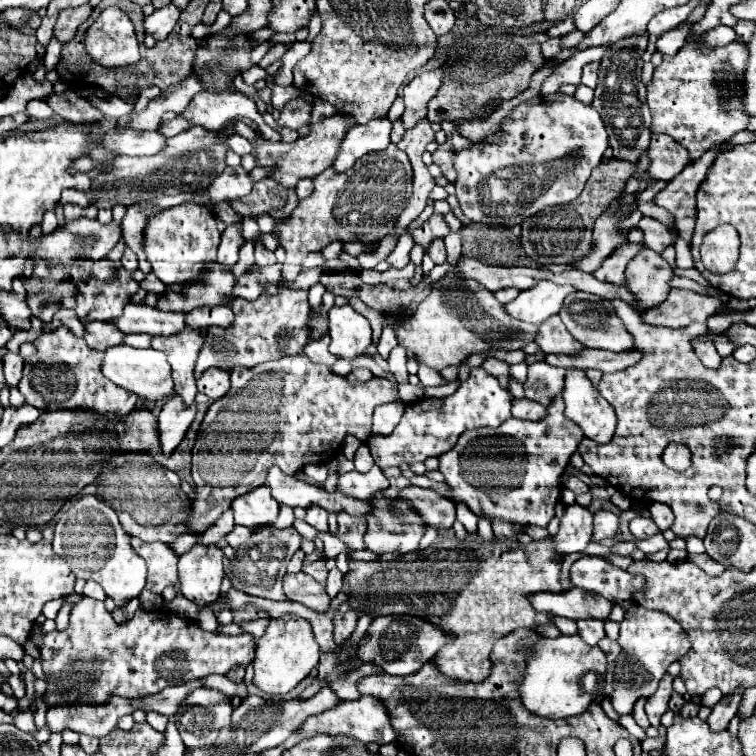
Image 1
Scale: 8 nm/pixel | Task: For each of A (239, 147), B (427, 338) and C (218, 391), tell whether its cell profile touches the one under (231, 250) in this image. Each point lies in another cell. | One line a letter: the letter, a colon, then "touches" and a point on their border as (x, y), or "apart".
A: apart
B: apart
C: apart

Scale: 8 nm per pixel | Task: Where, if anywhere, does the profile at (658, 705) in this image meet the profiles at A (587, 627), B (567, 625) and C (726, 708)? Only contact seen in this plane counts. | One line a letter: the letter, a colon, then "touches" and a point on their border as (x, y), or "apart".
A: apart
B: apart
C: apart

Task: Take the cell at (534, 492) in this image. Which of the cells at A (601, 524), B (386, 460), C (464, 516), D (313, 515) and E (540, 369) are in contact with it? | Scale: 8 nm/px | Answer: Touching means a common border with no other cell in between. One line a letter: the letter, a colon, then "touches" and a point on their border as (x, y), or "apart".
A: apart
B: touches (473, 429)
C: touches (468, 509)
D: apart
E: touches (553, 399)

